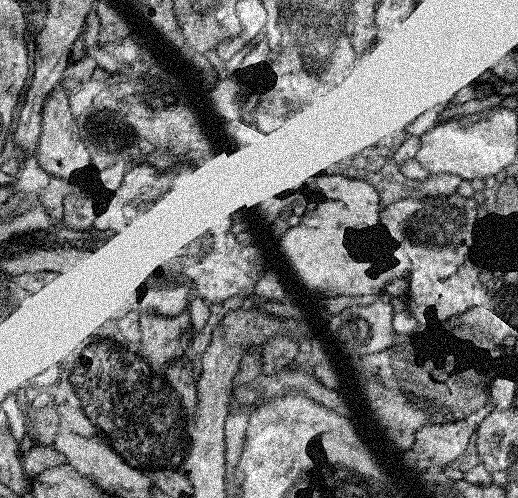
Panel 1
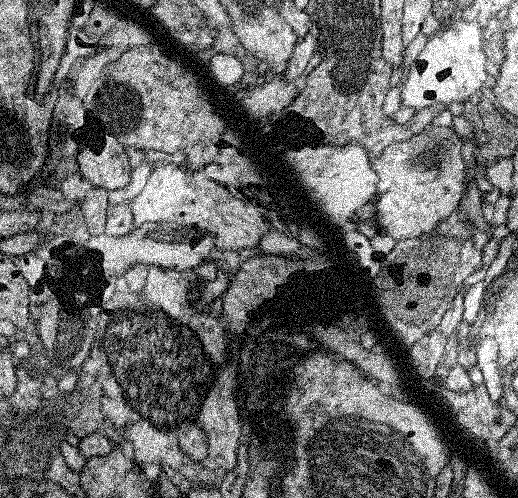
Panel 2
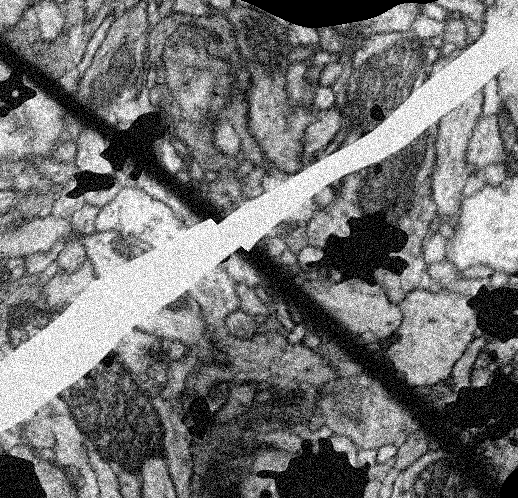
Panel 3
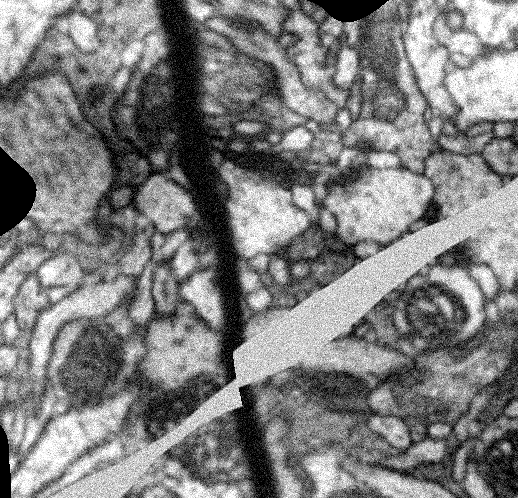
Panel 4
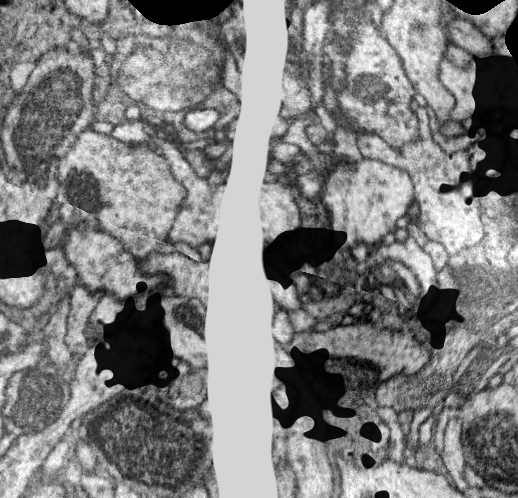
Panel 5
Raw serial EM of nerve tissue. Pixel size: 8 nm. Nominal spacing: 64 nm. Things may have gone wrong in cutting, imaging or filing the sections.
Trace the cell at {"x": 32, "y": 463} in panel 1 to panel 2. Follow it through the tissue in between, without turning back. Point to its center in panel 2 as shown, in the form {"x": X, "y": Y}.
{"x": 93, "y": 445}

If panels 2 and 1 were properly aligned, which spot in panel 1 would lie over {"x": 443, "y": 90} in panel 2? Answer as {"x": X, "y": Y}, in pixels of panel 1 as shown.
{"x": 469, "y": 165}

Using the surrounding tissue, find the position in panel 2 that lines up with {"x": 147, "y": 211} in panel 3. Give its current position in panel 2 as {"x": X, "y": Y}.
{"x": 185, "y": 189}

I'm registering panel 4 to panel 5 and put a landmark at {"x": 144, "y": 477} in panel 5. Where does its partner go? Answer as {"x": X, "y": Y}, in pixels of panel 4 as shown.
{"x": 233, "y": 476}

